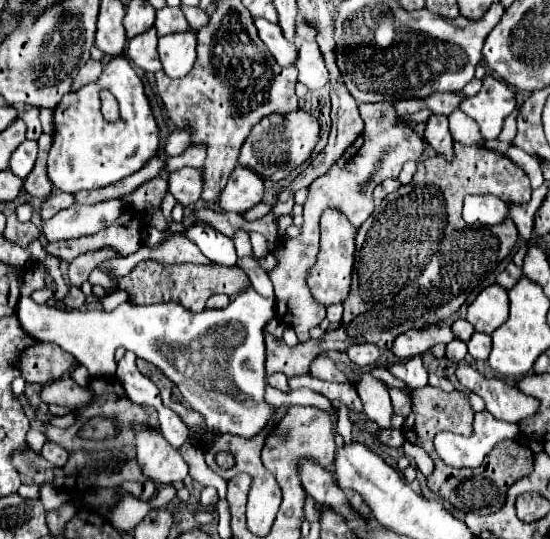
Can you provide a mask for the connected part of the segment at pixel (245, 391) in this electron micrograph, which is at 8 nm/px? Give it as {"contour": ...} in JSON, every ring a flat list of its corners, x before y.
{"contour":[[252,286,240,292,226,308,204,308,202,312,190,312,178,302,160,302,160,304,134,304,124,302,112,312,104,310,58,310,52,306,40,306,32,298,20,298,16,306,16,314,34,338,44,342,54,342,62,350,70,352,82,366,88,368,92,378,104,378,104,374,116,372,114,352,116,348,126,348,134,352,138,358,160,368,166,378,170,378,184,396,184,402,200,412,206,420,208,432,212,434,230,434,240,438,254,438,260,432,268,432,272,436,278,430,278,422,272,424,272,416,276,408,266,402,264,390,266,382,266,344,264,344,264,326,276,316,276,300,260,296]]}

